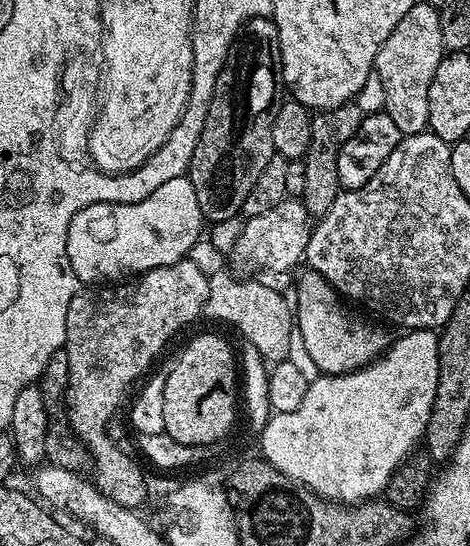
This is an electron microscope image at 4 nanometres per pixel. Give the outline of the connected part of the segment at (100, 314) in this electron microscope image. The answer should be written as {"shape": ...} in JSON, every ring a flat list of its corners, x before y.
{"shape":[[184,258,169,266,141,272,126,282,115,282,110,286,95,286,90,290,80,290,69,302,65,318,67,342,67,409,68,422,76,436,86,445,90,463,95,464,93,483,100,491,123,507,138,509,139,503,147,496,147,484,143,481,143,472,107,437,107,423,115,412,115,407,123,400,127,387,156,363,159,351,171,340,174,332,182,330,186,324,202,317,206,295,209,294,208,273,192,258]]}

